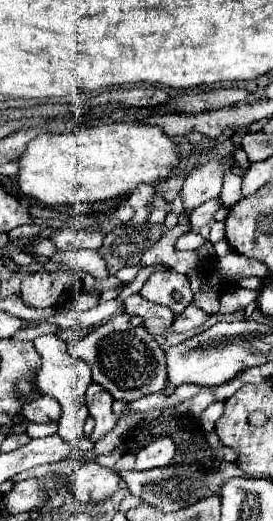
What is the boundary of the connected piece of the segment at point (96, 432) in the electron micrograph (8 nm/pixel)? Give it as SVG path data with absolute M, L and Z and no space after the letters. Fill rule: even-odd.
M91 382L91 386L87 388L87 394L85 394L85 404L89 408L89 416L95 420L95 428L93 428L91 438L99 440L117 424L113 410L111 410L113 398L99 384Z

